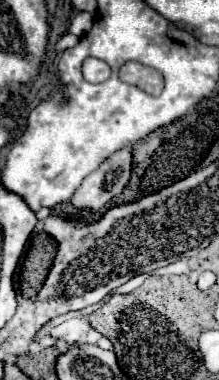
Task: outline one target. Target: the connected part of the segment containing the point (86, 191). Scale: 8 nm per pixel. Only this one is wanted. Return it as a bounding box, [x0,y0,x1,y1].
[70,148,132,212]

